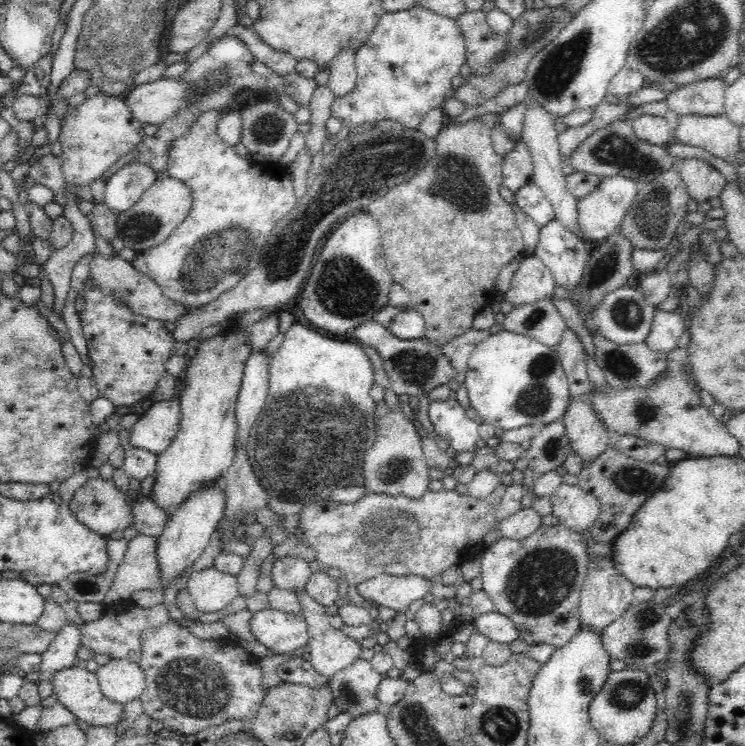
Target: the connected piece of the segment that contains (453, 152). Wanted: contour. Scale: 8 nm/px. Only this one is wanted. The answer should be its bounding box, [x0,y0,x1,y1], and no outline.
[365,116,524,345]

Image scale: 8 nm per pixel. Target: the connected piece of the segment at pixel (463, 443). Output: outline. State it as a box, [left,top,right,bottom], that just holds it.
[426,399,480,452]

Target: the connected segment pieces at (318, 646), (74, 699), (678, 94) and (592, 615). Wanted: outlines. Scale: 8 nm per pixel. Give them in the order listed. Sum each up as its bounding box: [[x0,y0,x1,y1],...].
[[295,587,362,679],[50,664,125,727],[664,78,728,116],[578,554,636,634]]

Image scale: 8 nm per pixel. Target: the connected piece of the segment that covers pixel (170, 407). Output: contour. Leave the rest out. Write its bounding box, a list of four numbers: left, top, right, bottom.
[129,394,181,455]

